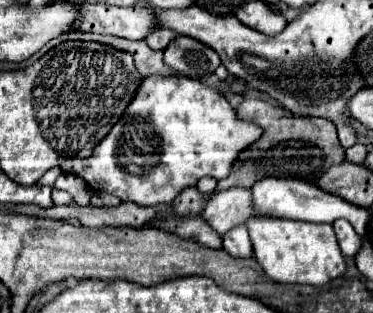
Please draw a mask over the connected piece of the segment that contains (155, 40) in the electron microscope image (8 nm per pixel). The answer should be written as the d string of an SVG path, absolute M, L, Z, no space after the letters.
M159 28L159 30L155 30L145 42L147 42L151 48L159 48L159 50L163 50L163 48L167 48L167 44L169 44L175 36L177 36L177 34L171 32L169 28Z

